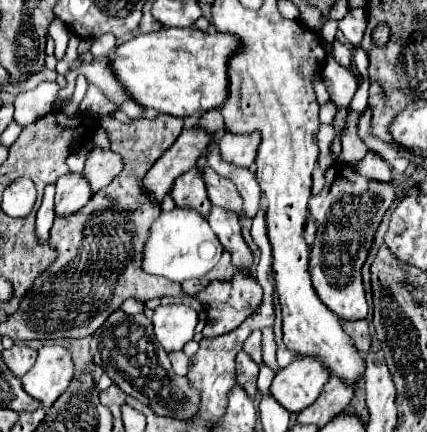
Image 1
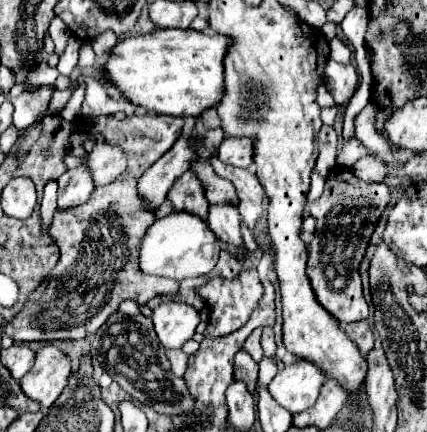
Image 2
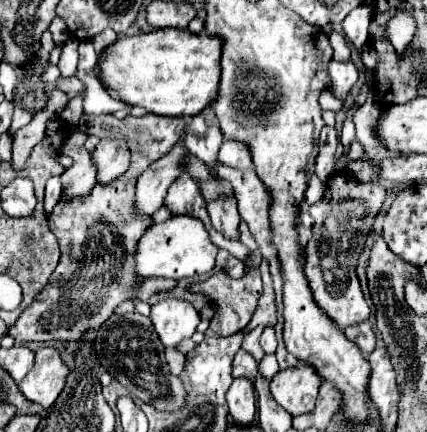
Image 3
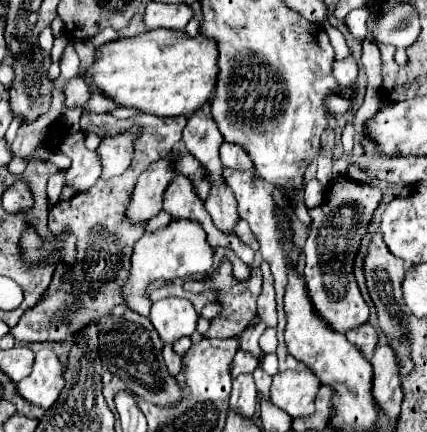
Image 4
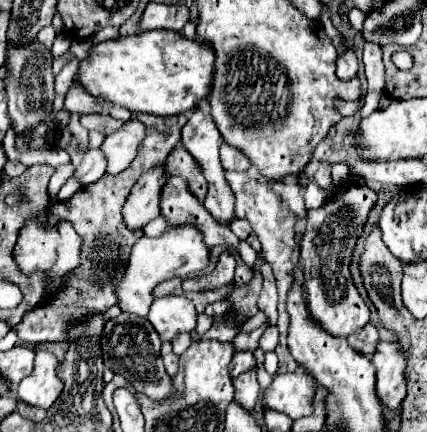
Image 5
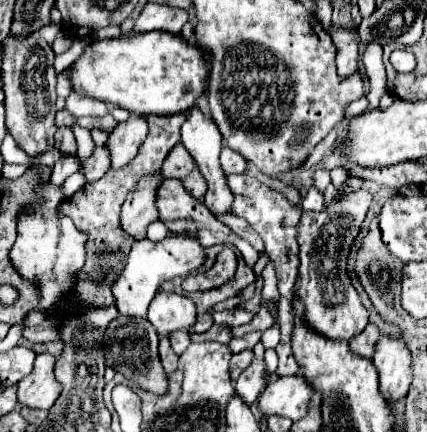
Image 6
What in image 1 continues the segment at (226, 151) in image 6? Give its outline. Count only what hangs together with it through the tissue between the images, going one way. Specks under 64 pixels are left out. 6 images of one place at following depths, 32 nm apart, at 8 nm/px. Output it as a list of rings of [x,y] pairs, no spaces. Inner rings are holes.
[[[260,132],[224,134],[220,140],[220,150],[222,150],[224,160],[228,160],[236,166],[250,168],[256,160],[258,144],[260,144]]]

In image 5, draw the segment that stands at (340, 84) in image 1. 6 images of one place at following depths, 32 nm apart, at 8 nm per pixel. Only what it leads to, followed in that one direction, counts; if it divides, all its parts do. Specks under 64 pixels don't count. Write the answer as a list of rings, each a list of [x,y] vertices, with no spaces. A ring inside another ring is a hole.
[[[348,46],[348,52],[336,60],[336,76],[338,76],[338,80],[348,82],[348,80],[356,78],[356,72],[358,72],[358,60],[356,60],[352,48]]]

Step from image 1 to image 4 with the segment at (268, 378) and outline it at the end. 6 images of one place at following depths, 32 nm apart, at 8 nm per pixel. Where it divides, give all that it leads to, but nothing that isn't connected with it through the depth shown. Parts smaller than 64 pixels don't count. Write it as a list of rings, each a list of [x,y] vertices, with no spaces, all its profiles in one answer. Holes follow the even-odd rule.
[[[275,353],[265,354],[263,360],[261,362],[262,369],[269,374],[270,376],[274,376],[278,373],[278,358]]]

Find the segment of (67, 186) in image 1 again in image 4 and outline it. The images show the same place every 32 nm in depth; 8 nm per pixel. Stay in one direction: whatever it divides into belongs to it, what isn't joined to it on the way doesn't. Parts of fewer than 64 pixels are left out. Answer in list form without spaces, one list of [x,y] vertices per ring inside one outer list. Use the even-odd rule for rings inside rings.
[[[74,132],[70,134],[60,150],[72,158],[72,166],[70,170],[66,172],[66,178],[64,178],[64,186],[72,188],[74,194],[82,194],[82,192],[88,192],[98,176],[100,176],[100,162],[98,162],[98,156],[96,152],[90,152],[86,146],[84,146],[84,136],[80,132]]]

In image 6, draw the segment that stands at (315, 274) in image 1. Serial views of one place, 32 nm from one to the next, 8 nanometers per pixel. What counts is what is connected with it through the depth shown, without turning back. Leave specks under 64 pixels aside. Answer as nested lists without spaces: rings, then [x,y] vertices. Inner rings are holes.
[[[356,190],[340,196],[334,206],[320,212],[304,212],[302,226],[298,230],[300,244],[300,282],[298,292],[304,304],[306,322],[328,338],[352,338],[368,324],[368,310],[362,304],[356,288],[350,282],[346,264],[350,248],[360,232],[366,212],[372,204],[368,190]]]

